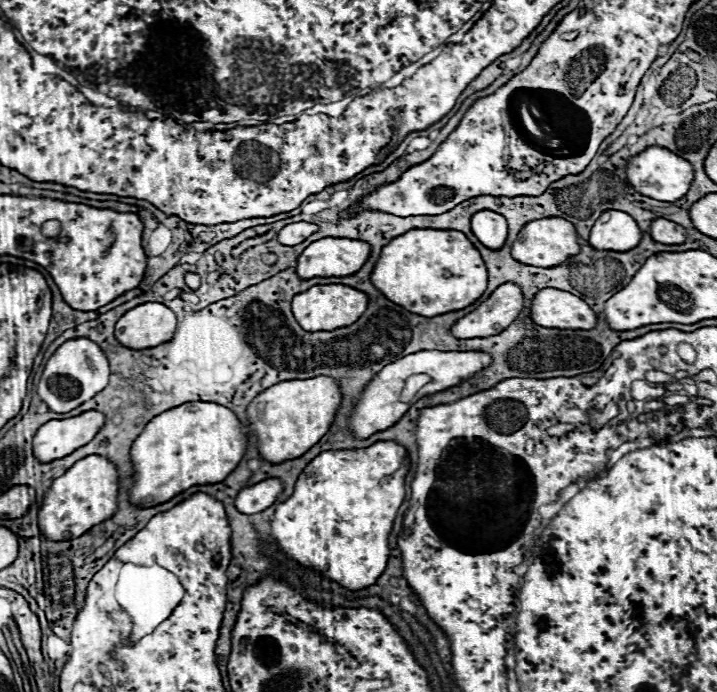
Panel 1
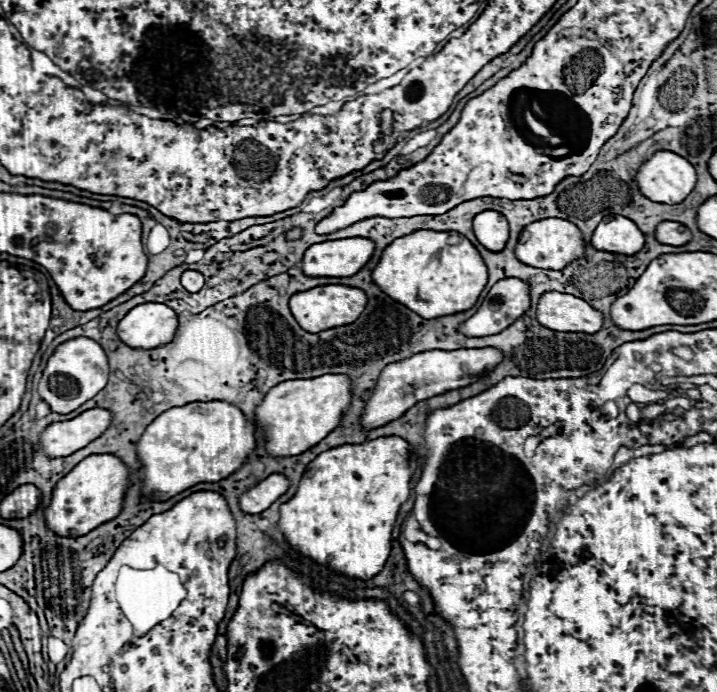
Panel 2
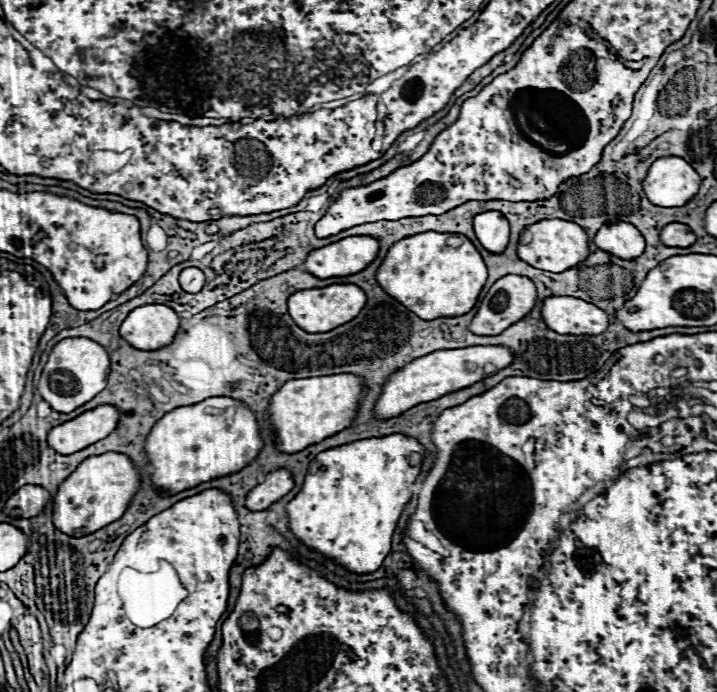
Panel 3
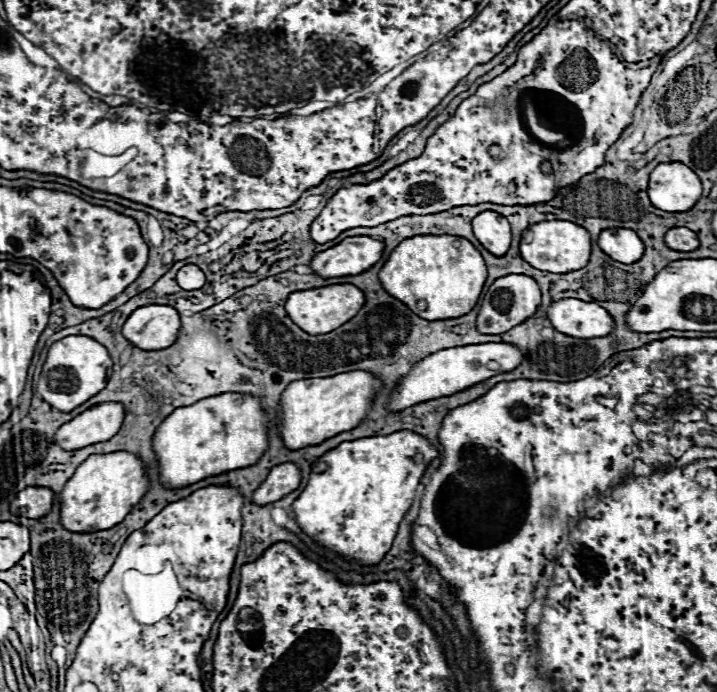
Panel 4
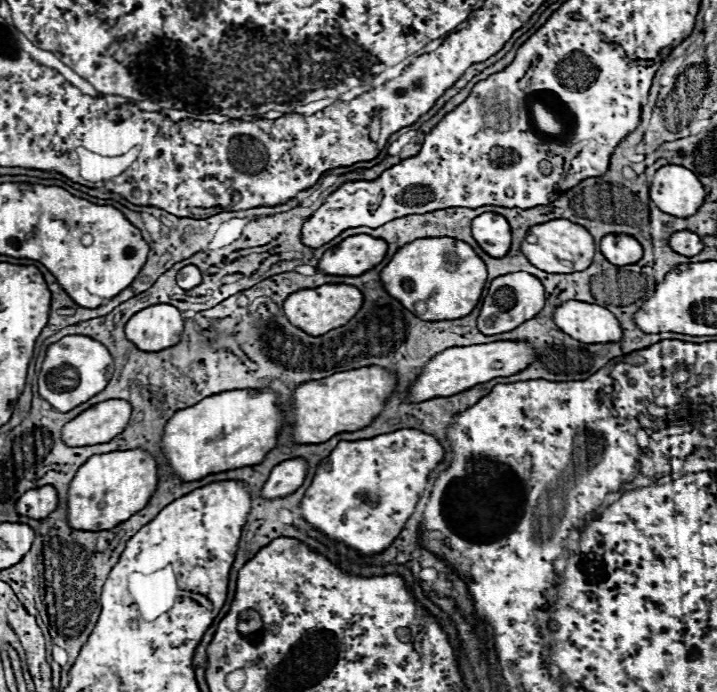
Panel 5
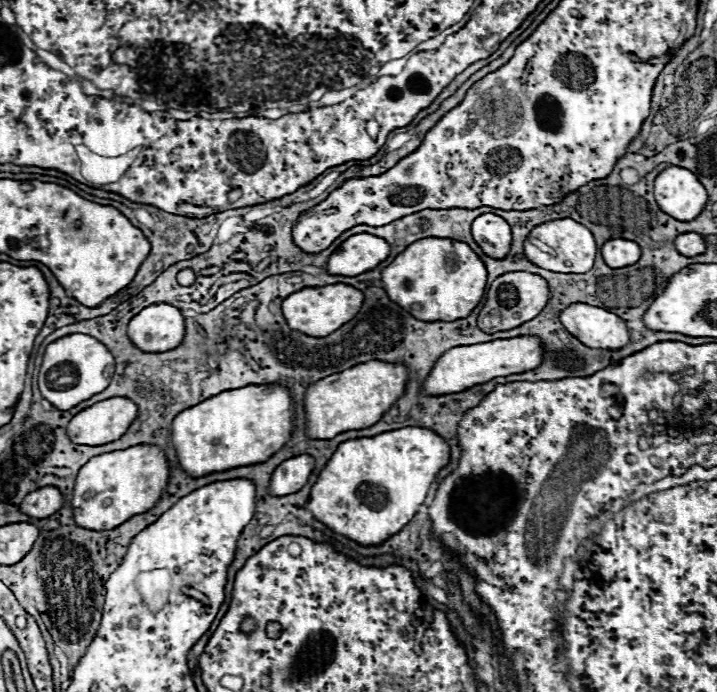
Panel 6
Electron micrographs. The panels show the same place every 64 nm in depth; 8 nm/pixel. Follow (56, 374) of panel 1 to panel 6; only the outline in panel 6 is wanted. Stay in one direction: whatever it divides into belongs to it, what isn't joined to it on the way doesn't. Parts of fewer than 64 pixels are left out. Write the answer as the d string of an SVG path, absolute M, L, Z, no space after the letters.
M70 334L52 344L44 352L44 362L38 374L38 386L42 396L58 410L70 410L80 402L100 394L110 384L114 374L114 356L110 350L88 334Z

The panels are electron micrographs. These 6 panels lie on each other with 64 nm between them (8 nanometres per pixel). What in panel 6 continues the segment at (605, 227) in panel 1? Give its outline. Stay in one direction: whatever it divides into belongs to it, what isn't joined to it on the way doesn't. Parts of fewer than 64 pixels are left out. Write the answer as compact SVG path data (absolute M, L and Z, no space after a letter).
M624 238L608 240L602 246L602 256L604 256L604 262L610 268L632 266L640 258L640 246L636 242L632 242L632 240L624 240Z

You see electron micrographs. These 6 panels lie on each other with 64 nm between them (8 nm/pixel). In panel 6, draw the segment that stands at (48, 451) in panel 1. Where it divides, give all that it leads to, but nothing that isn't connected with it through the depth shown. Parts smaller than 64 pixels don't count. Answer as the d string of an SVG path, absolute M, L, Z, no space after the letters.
M122 396L96 402L76 414L68 424L68 436L76 444L100 446L118 440L138 416L138 406Z

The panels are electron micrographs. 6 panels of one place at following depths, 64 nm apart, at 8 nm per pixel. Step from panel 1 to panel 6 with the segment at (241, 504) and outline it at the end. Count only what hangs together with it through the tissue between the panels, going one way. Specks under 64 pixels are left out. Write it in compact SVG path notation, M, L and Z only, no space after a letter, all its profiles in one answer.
M294 456L280 464L270 480L270 494L286 496L298 492L310 478L314 470L312 456Z

